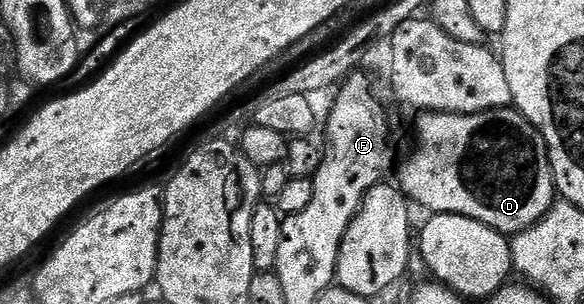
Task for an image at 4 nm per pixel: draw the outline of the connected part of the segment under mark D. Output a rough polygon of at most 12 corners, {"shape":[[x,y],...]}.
{"shape":[[515,106],[429,111],[400,190],[515,237],[557,202]]}

